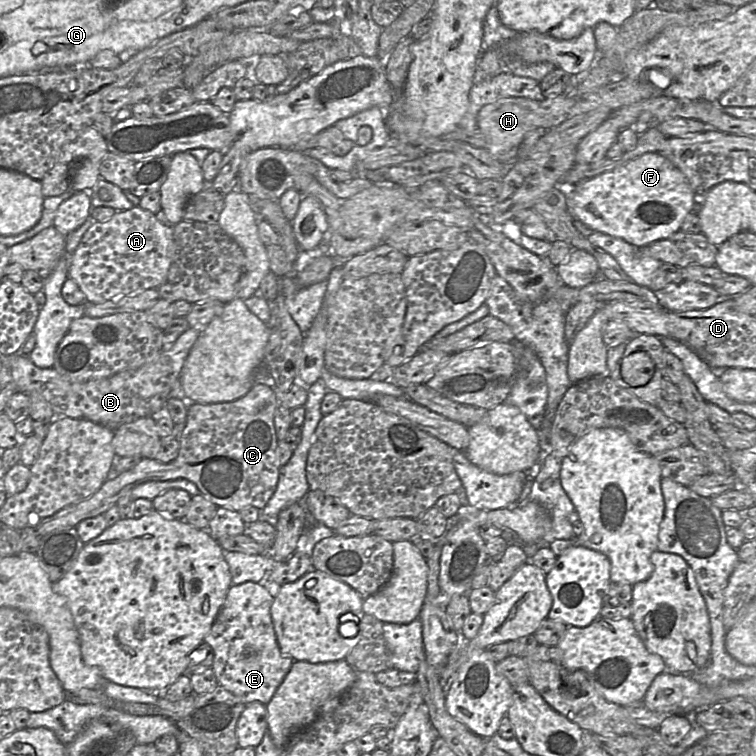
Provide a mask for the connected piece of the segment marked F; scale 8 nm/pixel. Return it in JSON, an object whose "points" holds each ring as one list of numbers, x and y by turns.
{"points":[[649,152,575,184,568,189,566,204,572,217,593,231,643,247,682,231,684,218,694,210,695,194,670,160]]}

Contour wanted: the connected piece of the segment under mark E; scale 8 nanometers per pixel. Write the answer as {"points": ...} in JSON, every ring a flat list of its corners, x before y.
{"points":[[247,581,239,585,232,585,216,621,204,638,204,643,211,646,214,652,212,668,218,684,237,696,245,704,258,701,267,705,294,662,292,658,281,653,277,642,271,617,274,596,275,591,273,589,260,583]]}

